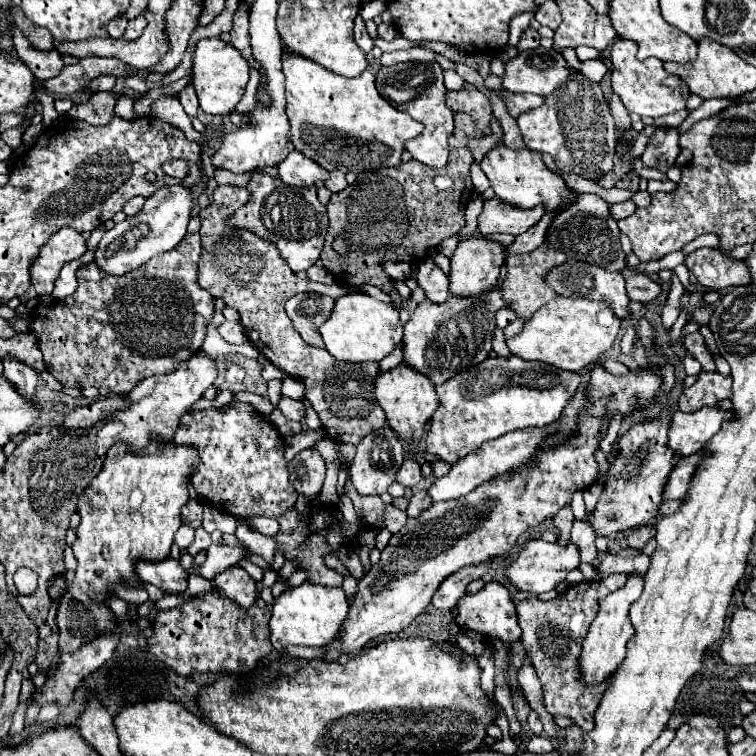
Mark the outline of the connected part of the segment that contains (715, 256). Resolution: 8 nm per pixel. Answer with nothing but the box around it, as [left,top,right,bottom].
[684,247,752,291]

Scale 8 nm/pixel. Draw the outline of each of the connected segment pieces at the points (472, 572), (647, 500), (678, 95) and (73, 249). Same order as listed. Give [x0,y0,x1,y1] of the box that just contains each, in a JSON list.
[[432,561,490,611],[588,411,674,537],[610,39,690,117],[32,229,86,295]]

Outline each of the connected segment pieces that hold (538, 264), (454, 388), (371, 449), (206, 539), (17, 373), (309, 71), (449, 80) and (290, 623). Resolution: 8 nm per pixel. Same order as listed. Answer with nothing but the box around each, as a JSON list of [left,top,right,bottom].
[[504,245,566,321],[426,355,580,465],[348,427,404,495],[190,527,212,555],[4,359,38,399],[282,45,424,173],[444,69,464,89],[270,583,348,651]]

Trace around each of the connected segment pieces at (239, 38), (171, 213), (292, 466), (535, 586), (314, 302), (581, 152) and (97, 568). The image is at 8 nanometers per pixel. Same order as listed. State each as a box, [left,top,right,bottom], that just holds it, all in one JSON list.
[[228,1,264,75],[92,187,192,275],[288,449,324,497],[504,539,580,595],[286,293,334,347],[518,83,616,181],[58,437,198,653]]

